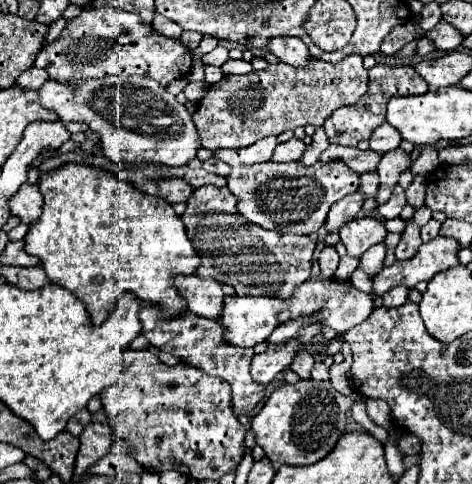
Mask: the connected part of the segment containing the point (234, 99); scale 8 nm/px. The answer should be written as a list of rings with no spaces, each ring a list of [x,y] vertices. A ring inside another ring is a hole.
[[[350,54],[344,60],[336,64],[312,60],[312,66],[306,66],[304,70],[292,68],[284,62],[280,64],[270,64],[266,70],[256,70],[246,76],[224,76],[220,82],[212,84],[206,92],[206,96],[200,100],[198,110],[192,114],[202,146],[208,150],[216,148],[244,148],[254,144],[260,138],[266,136],[278,136],[284,130],[294,130],[298,126],[324,126],[324,120],[332,116],[334,110],[342,106],[350,106],[356,100],[362,98],[368,90],[368,70],[362,66],[362,56],[360,54]]]

